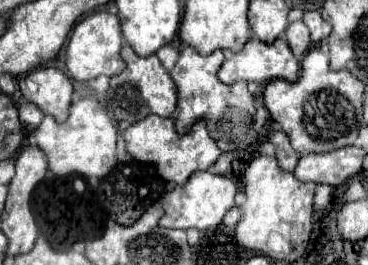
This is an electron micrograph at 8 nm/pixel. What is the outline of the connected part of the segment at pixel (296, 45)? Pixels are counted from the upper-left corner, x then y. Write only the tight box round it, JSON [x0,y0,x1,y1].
[285,21,311,59]

